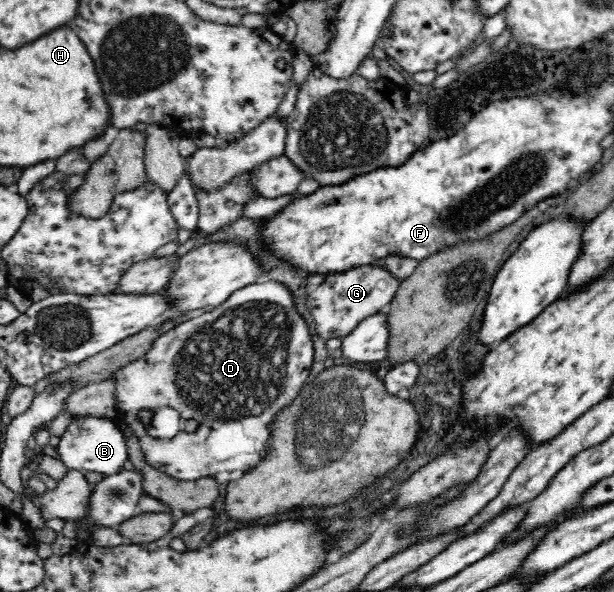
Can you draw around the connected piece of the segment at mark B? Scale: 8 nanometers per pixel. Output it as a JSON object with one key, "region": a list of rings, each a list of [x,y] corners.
{"region":[[[84,414],[73,418],[59,442],[54,446],[57,458],[68,470],[84,472],[100,472],[106,477],[123,470],[124,462],[129,461],[126,438],[117,425],[117,419],[112,417],[92,416]]]}

